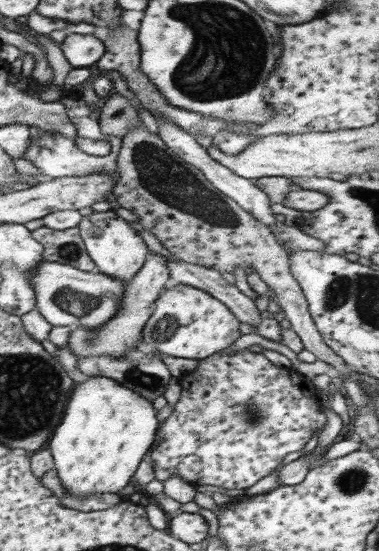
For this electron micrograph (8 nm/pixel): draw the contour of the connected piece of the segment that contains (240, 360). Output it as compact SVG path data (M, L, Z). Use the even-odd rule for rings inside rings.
M242 348L231 354L226 349L222 349L220 352L216 352L215 355L196 360L196 362L197 364L193 370L184 371L177 377L181 388L179 398L172 406L170 415L162 422L162 426L157 428L156 442L150 450L150 459L154 462L151 466L156 480L163 482L168 476L176 474L176 476L180 476L182 480L194 487L208 484L208 486L220 486L220 488L228 490L238 490L239 488L244 490L264 478L264 476L268 476L276 468L276 465L280 464L284 456L303 448L312 431L323 428L325 425L326 419L325 414L321 411L321 404L316 395L312 396L310 388L307 390L296 381L291 369L272 365L261 353L254 353L248 348Z

